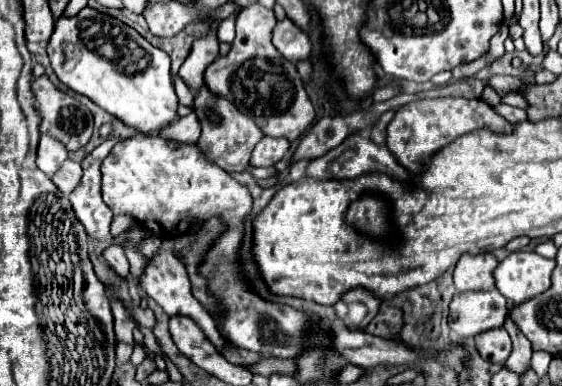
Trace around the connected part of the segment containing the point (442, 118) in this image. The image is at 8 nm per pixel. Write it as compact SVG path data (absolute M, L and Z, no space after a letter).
M438 97L438 99L416 99L400 107L394 119L388 123L388 139L386 147L392 151L396 161L406 167L410 173L422 169L422 159L430 157L434 151L454 141L456 137L476 131L482 127L490 127L496 133L510 133L512 125L502 119L490 105L482 99L464 99L464 97Z

